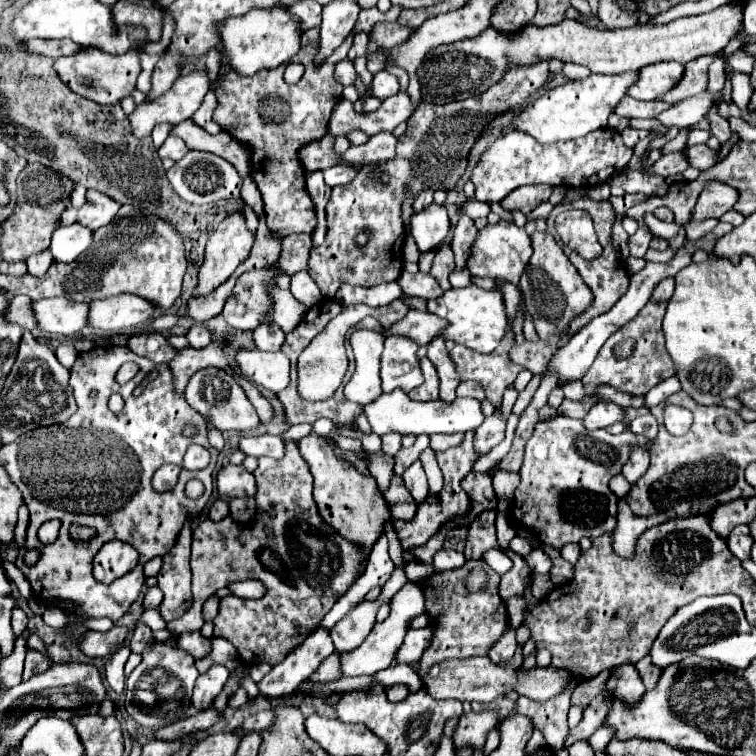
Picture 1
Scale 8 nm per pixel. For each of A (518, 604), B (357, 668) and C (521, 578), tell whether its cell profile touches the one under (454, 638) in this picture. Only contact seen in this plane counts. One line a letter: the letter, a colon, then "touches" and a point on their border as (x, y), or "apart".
A: touches (507, 613)
B: touches (424, 598)
C: touches (498, 589)

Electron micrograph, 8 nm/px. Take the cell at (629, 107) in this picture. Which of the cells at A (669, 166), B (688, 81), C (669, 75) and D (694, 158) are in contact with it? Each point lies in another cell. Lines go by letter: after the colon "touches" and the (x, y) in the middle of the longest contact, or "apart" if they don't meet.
A: apart
B: touches (664, 101)
C: touches (641, 99)
D: apart

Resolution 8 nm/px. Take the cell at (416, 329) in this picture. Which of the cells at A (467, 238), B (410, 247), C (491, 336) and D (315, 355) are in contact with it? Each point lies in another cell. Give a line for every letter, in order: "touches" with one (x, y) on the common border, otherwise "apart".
A: apart
B: apart
C: touches (439, 317)
D: touches (396, 321)

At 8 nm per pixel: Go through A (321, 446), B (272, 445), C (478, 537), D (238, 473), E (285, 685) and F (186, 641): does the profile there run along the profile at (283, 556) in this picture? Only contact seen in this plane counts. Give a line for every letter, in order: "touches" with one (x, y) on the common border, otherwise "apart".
A: touches (318, 505)
B: touches (274, 457)
C: apart
D: touches (255, 483)
E: touches (295, 646)
F: touches (189, 631)

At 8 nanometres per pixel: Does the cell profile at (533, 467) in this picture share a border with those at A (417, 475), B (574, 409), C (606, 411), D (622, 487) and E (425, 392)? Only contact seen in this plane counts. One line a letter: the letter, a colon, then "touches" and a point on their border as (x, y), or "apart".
A: apart
B: touches (569, 417)
C: touches (590, 429)
D: touches (609, 486)
E: apart

